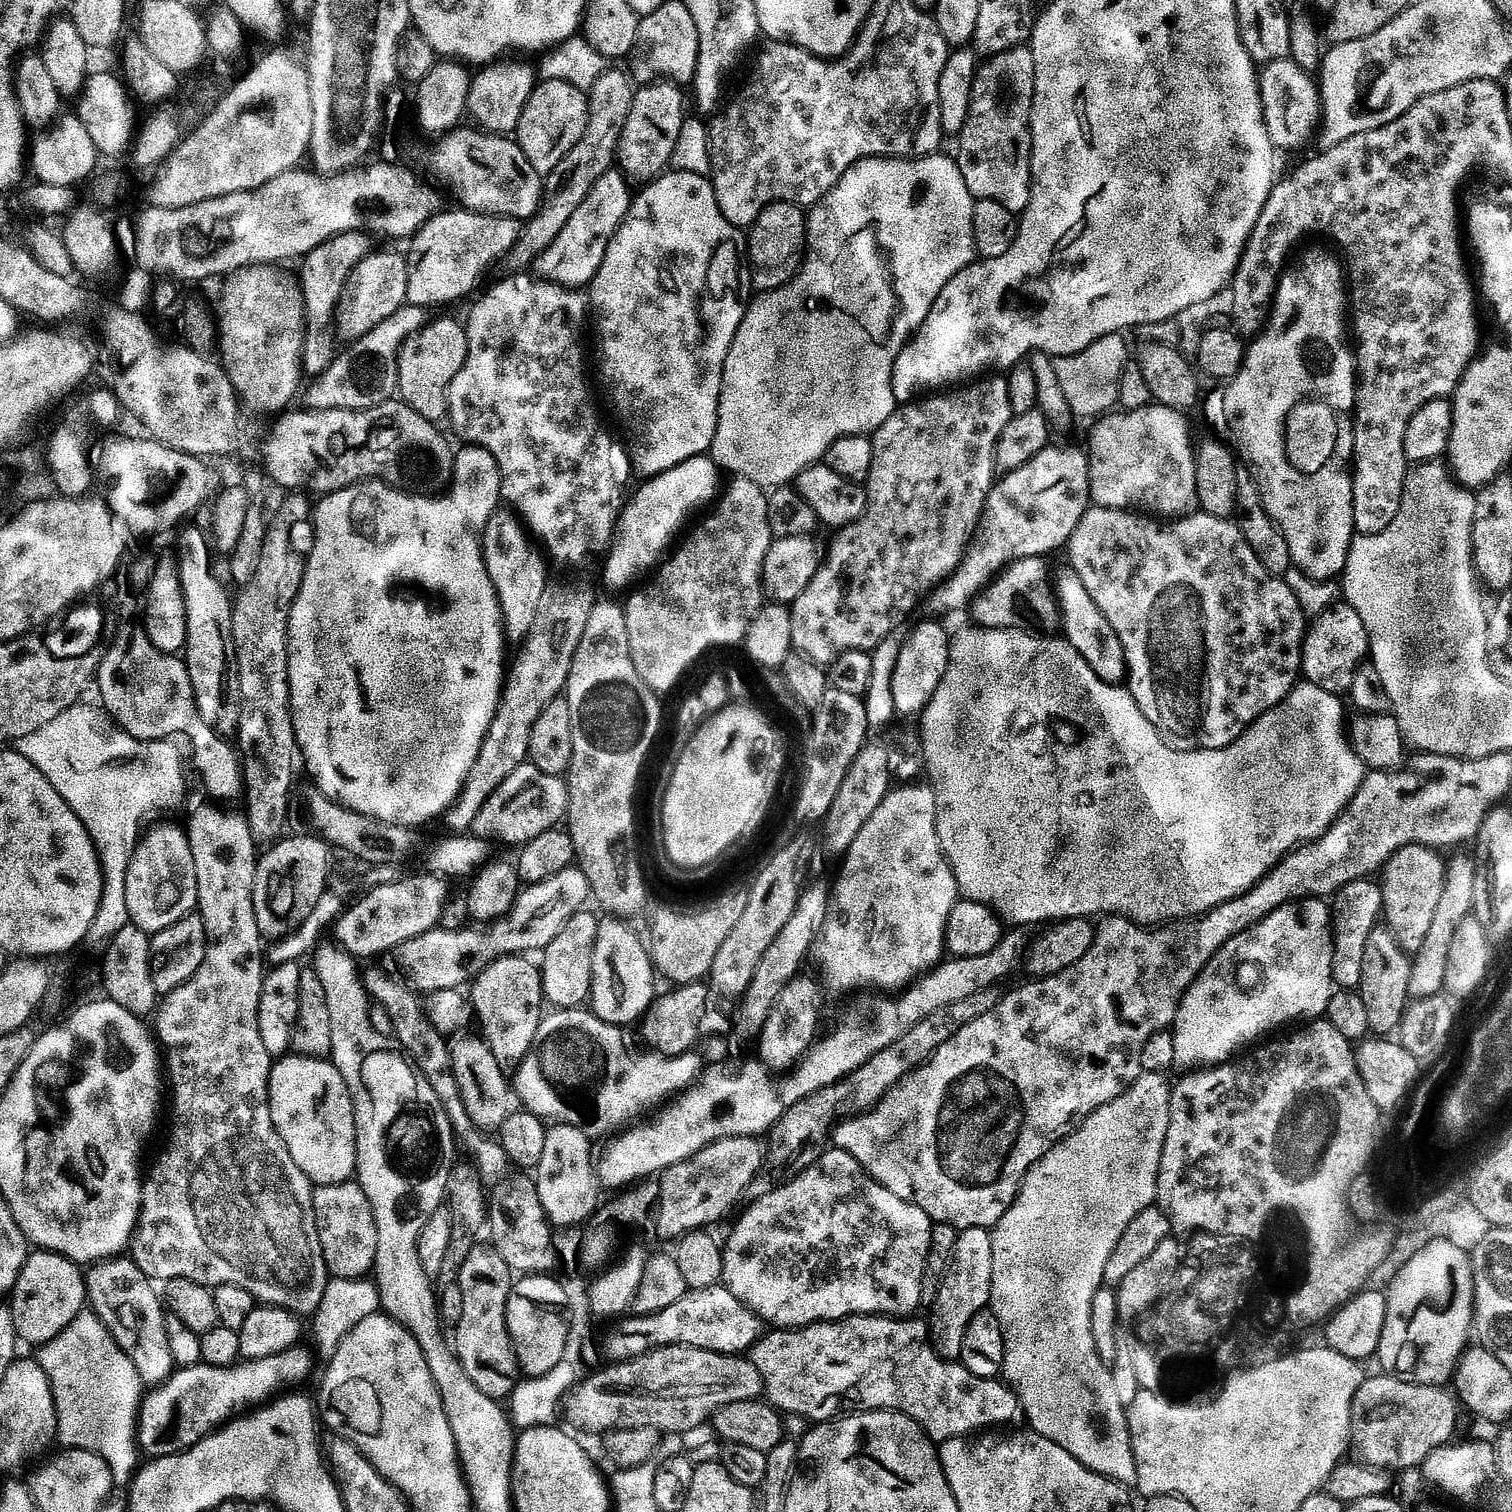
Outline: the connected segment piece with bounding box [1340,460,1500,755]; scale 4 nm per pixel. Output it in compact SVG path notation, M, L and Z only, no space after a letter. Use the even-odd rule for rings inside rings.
M1428 460L1413 467L1404 482L1403 498L1394 522L1382 532L1361 533L1353 537L1351 548L1347 554L1347 566L1340 578L1345 603L1354 607L1358 611L1358 616L1362 618L1363 628L1368 636L1368 652L1372 654L1370 656L1371 663L1378 670L1378 676L1383 682L1385 693L1388 693L1390 704L1392 700L1393 706L1396 707L1394 715L1399 722L1400 731L1407 739L1421 738L1421 749L1427 753L1446 755L1457 753L1464 736L1478 731L1484 725L1488 725L1489 728L1493 727L1500 715L1500 680L1491 660L1488 646L1489 611L1456 612L1456 616L1452 616L1452 612L1436 612L1436 616L1406 616L1408 608L1412 608L1412 580L1420 580L1420 576L1424 576L1424 580L1448 580L1448 596L1444 596L1444 600L1448 600L1448 604L1456 604L1456 600L1460 600L1460 596L1472 596L1472 588L1480 586L1475 568L1468 568L1468 565L1472 563L1472 519L1475 509L1475 495L1469 489L1461 486L1453 477L1450 477L1449 469L1446 466L1444 468L1438 463L1438 460Z

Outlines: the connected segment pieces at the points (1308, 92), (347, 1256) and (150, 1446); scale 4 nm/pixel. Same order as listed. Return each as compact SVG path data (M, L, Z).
M1291 58L1272 60L1263 65L1259 73L1260 97L1264 107L1266 130L1272 139L1272 145L1278 150L1300 148L1322 124L1322 105L1320 89L1313 73L1304 72Z
M325 1184L313 1191L312 1201L318 1238L322 1242L322 1254L329 1273L334 1274L335 1279L337 1276L349 1282L367 1277L375 1266L376 1220L366 1194L361 1190L351 1192L348 1186Z
M295 1345L282 1352L266 1354L252 1358L250 1362L241 1362L231 1365L211 1365L201 1362L194 1367L188 1367L175 1371L168 1380L155 1387L145 1395L139 1411L139 1423L137 1425L137 1441L144 1444L149 1457L159 1458L173 1456L181 1450L193 1448L205 1437L212 1435L217 1428L229 1423L236 1415L246 1408L266 1401L278 1390L292 1386L302 1381L312 1370L312 1356L303 1345Z

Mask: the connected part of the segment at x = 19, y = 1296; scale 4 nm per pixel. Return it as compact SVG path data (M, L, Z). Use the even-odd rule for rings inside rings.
M36 1250L29 1255L10 1293L16 1335L35 1346L48 1344L62 1334L86 1308L85 1273L73 1261L57 1252Z

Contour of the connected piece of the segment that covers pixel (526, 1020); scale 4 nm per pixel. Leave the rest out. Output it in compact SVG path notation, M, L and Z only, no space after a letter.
M524 962L520 963L518 968L520 970L516 974L518 981L513 982L510 977L500 974L493 982L488 978L484 979L482 984L475 988L472 996L470 994L471 1003L473 1000L474 1010L482 1028L480 1030L482 1038L488 1043L489 1050L501 1064L511 1062L514 1066L518 1065L523 1059L525 1061L531 1053L532 1043L536 1040L537 1028L542 1017L542 1010L539 1010L539 1006L544 998L541 971L536 966L534 968Z

